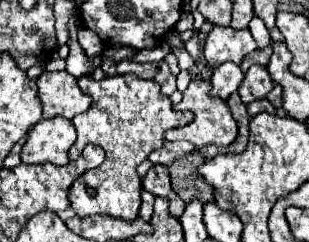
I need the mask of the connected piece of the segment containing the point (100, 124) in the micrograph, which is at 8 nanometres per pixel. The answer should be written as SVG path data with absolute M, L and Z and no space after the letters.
M84 74L78 78L78 84L84 92L88 92L92 96L92 106L86 112L82 112L80 116L72 118L72 124L76 126L76 132L78 132L78 140L70 148L70 158L76 160L82 154L86 144L98 144L106 152L106 160L98 168L84 172L84 176L80 176L80 180L76 180L76 184L72 184L72 192L68 196L72 210L78 216L108 214L108 216L116 216L122 220L136 220L138 208L140 208L140 190L142 190L140 176L136 174L138 164L142 164L152 150L156 150L164 144L164 132L166 130L190 124L194 114L192 112L176 112L172 108L170 98L162 96L160 86L154 80L142 80L136 74L104 76L102 80L94 80L92 74Z

